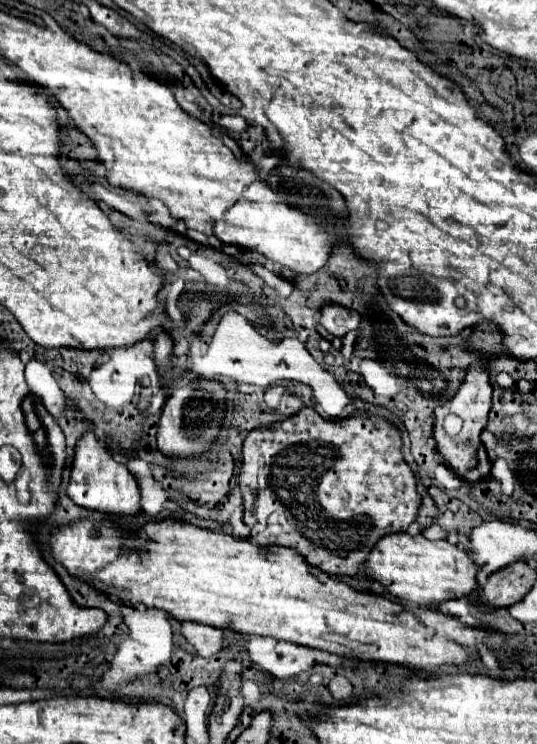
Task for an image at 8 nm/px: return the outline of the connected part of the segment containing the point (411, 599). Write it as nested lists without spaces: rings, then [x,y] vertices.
[[[384,535],[376,547],[372,547],[366,559],[366,575],[378,581],[388,593],[406,605],[432,605],[444,603],[452,597],[466,597],[478,587],[478,565],[470,561],[468,551],[460,551],[446,539],[430,541],[418,535]]]

